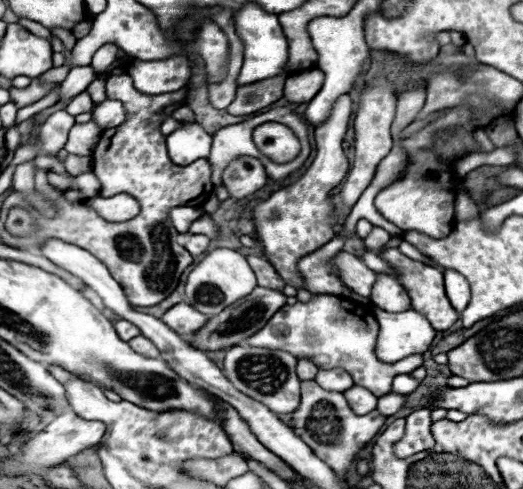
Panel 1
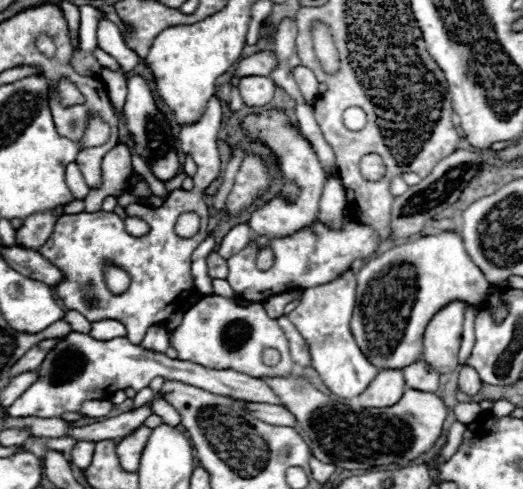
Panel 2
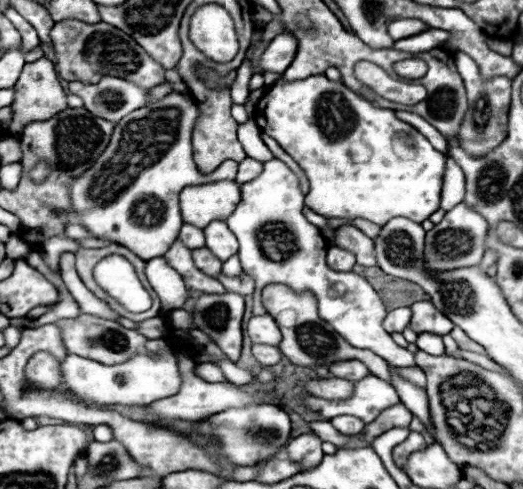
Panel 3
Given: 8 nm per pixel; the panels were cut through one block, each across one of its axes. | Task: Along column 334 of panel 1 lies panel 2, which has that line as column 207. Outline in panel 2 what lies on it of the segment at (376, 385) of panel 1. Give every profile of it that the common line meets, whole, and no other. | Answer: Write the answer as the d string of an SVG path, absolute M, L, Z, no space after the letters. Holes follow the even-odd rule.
M210 294L200 298L192 308L184 312L182 324L168 332L170 344L178 352L178 360L194 362L216 370L236 370L254 378L272 378L292 374L294 362L290 358L288 340L274 318L270 318L260 302L252 302L248 308L238 306L234 300ZM274 348L282 360L276 366L262 364L262 350Z

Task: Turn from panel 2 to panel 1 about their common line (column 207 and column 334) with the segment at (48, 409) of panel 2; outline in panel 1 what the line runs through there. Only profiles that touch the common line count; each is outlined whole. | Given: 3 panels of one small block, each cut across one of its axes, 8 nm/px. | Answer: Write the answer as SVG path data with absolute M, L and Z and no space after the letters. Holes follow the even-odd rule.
M332 368L332 370L318 370L314 378L322 388L334 390L334 392L344 392L352 386L352 378L346 370L342 368Z

